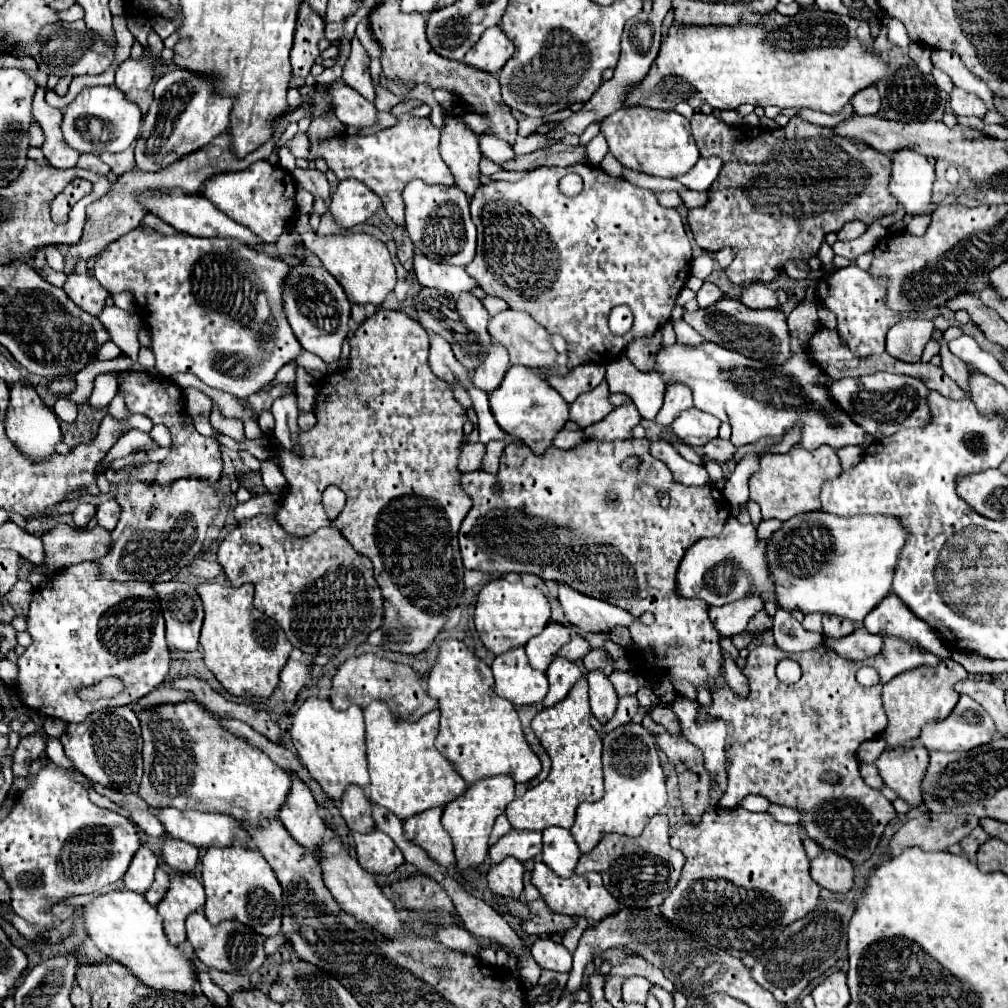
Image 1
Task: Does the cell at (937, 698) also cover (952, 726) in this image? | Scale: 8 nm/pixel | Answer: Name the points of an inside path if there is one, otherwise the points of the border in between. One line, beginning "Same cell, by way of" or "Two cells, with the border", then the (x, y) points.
Two cells, with the border (919, 739), (924, 724), (931, 723), (932, 720), (943, 720), (950, 715), (950, 712), (958, 703), (959, 695)

